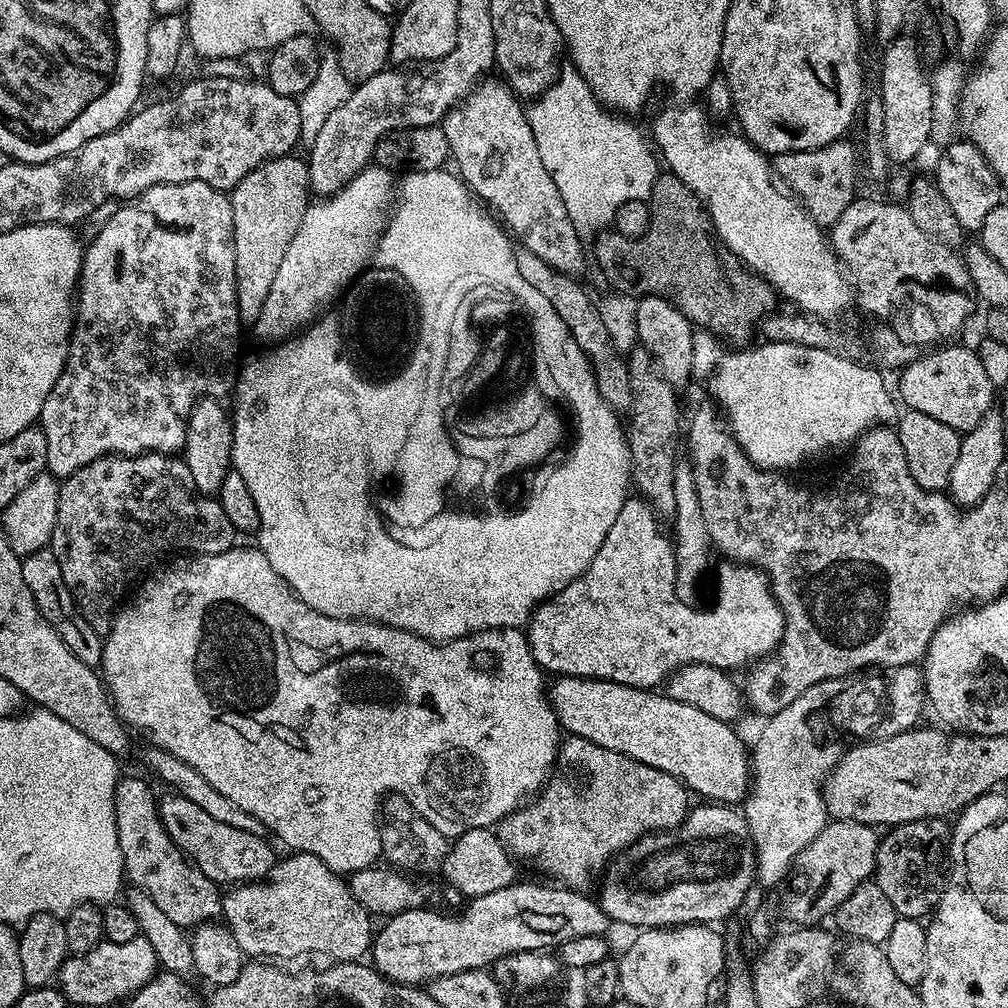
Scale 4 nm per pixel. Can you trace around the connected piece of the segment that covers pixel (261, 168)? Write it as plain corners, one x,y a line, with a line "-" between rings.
296,154
275,156
273,160
267,160
238,180
230,193
230,199
234,214
234,266
240,322
241,325
252,326
262,314
262,306
270,294
270,286
274,286
274,277
282,267
282,258
286,258
286,250
290,242
294,242
294,234
298,234
298,226
302,226
302,218
308,209
310,203
308,165
301,157
299,160

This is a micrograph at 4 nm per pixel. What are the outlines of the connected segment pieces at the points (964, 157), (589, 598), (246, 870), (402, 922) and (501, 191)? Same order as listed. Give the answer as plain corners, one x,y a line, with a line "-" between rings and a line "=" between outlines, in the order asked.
960,138
957,144
952,144
936,160
934,171
936,191
946,198
950,210
954,210
954,218
959,222
965,233
979,233
982,222
986,222
990,210
994,210
1001,202
1002,185
986,158
967,139
=
625,500
618,518
614,518
614,526
610,526
606,534
606,542
602,542
588,569
532,613
526,625
528,645
545,673
609,680
631,688
656,690
672,673
688,664
709,664
725,670
747,669
753,662
773,655
780,647
780,639
784,637
784,612
767,576
750,564
724,562
712,608
682,602
676,589
676,549
669,533
667,536
660,524
661,517
647,500
=
168,794
159,801
160,821
170,834
170,838
180,851
192,861
199,872
206,874
221,886
236,886
241,882
259,882
271,873
278,862
278,855
267,844
264,836
250,834
246,830
238,830
238,826
226,826
226,822
217,822
210,818
206,810
194,806
185,796
=
517,882
502,890
494,890
494,894
471,897
459,909
460,916
447,916
444,912
435,912
434,909
428,908
429,906
421,906
399,912
397,916
387,917
383,921
384,929
381,932
379,929
372,941
371,963
385,980
392,980
395,984
424,986
437,980
439,976
475,972
485,966
495,965
503,956
515,952
552,950
570,942
570,938
586,938
586,934
604,936
607,933
606,930
610,927
608,915
601,910
593,897
591,900
590,897
584,896
588,894
583,891
573,890
567,886
552,887
556,888
547,888
544,884
=
488,78
477,84
467,100
457,104
444,115
442,127
454,164
456,160
455,171
468,185
473,197
483,201
489,209
496,208
501,216
499,219
520,239
519,247
530,250
530,254
538,254
538,258
542,258
542,262
546,262
555,272
573,278
579,277
579,272
584,268
585,241
567,216
566,202
562,200
558,187
554,184
554,178
547,173
546,167
542,164
538,145
534,142
534,130
530,130
525,105
507,83
492,79

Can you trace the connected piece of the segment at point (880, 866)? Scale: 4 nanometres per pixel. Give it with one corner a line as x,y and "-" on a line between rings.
947,819
915,820
895,825
883,833
876,855
874,882
890,898
897,917
920,920
931,917
944,897
950,824

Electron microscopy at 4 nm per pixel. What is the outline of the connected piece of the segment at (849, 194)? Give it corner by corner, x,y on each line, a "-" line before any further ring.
841,138
821,148
813,148
811,152
775,153
774,175
811,212
816,224
831,226
842,218
842,210
857,199
856,164
858,168
858,148
856,152
848,138

